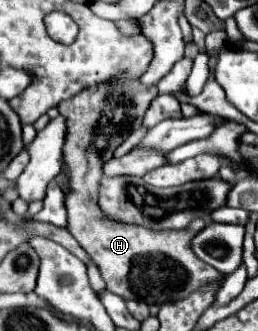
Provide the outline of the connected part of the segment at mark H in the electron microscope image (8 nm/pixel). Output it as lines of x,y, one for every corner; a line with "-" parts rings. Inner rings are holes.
107,81
107,85
95,85
95,89
83,89
79,95
61,101
61,105
57,105
59,113
67,119
67,139
63,147
63,159
67,165
67,179
69,179
69,191
65,193
65,209
69,217
67,229
97,263
101,277
107,283
107,291
123,297
125,301
135,299
147,305
161,305
165,301
183,299
191,291
199,289
201,285
207,285
221,277
217,269
195,257
195,253
191,251
191,237
195,237
199,229
205,229
207,223
211,223
211,219
209,221
197,219
187,229
181,231
151,231
145,227
115,223
107,219
97,207
97,187
103,173
103,163
113,157
113,151
127,139
127,135
133,129
141,127
143,113
147,111
149,103
155,97
157,97
157,87
145,87
141,81

